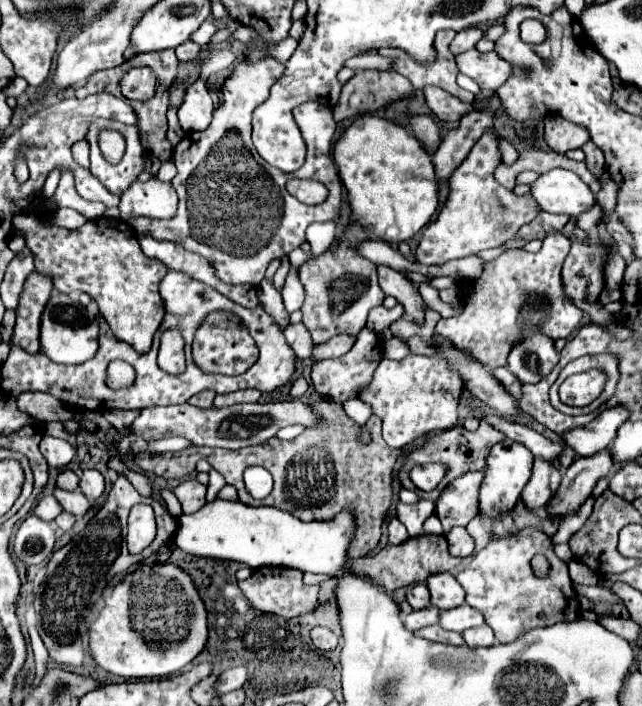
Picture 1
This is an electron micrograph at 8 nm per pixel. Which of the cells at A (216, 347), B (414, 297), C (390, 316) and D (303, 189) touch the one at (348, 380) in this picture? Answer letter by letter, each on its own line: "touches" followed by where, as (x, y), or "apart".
A: apart
B: apart
C: touches (372, 330)
D: apart

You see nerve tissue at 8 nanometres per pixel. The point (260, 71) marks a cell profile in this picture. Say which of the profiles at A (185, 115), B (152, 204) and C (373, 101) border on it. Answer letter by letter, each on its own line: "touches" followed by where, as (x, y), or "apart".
A: touches (207, 127)
B: touches (160, 218)
C: touches (332, 115)

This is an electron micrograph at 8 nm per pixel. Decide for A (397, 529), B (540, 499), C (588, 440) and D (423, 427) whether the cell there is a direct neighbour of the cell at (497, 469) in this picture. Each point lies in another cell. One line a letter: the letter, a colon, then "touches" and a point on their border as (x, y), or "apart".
A: apart
B: touches (527, 479)
C: apart
D: apart

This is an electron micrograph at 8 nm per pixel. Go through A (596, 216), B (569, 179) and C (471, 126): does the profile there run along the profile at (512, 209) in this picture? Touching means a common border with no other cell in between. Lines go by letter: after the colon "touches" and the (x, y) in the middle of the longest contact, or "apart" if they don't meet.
A: apart
B: touches (535, 201)
C: touches (467, 155)

